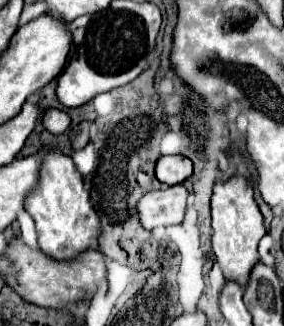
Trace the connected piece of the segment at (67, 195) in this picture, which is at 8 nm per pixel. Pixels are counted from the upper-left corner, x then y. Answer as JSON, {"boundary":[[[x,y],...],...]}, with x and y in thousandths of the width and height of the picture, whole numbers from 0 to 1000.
{"boundary":[[[144,451],[130,475],[144,469],[137,555],[88,604],[88,647],[123,678],[144,770],[173,776],[187,794],[257,794],[271,776],[320,758],[327,727],[349,727],[349,666],[313,623],[313,592],[292,580],[292,549],[257,488],[180,451]]]}

